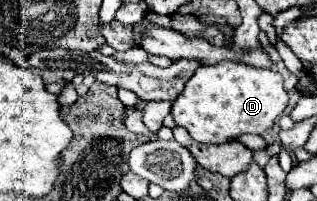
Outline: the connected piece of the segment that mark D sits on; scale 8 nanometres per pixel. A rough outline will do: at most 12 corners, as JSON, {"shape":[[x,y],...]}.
{"shape":[[199,66],[173,102],[197,142],[265,134],[285,112],[281,74]]}

